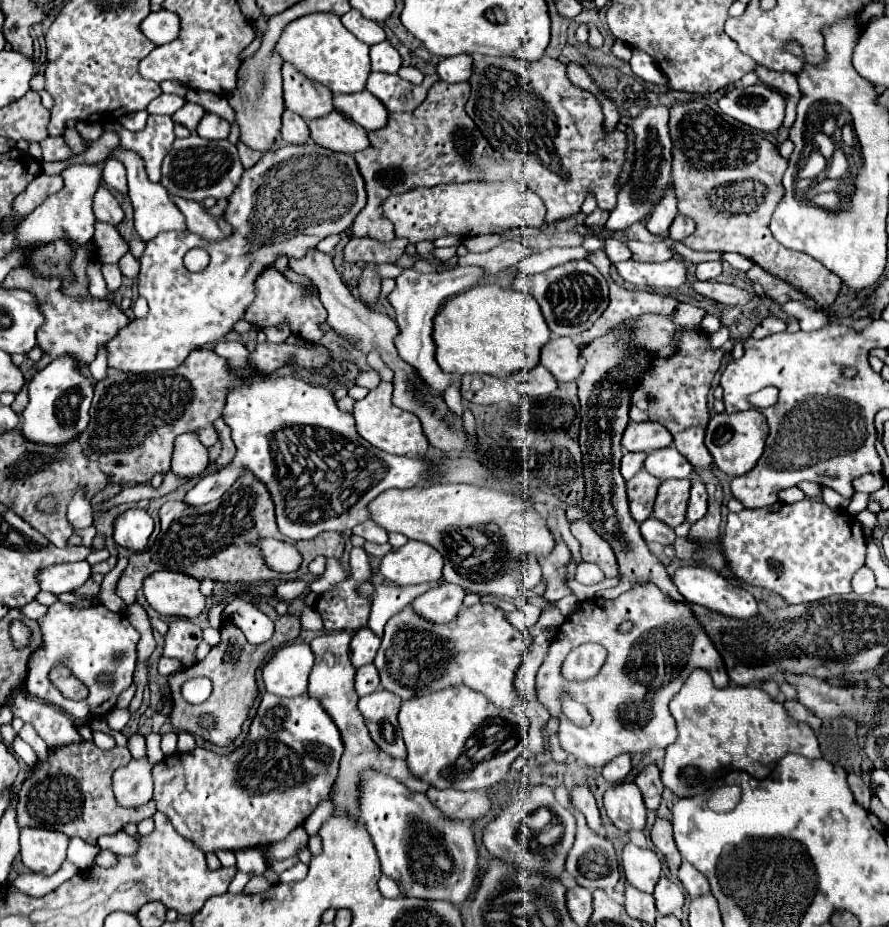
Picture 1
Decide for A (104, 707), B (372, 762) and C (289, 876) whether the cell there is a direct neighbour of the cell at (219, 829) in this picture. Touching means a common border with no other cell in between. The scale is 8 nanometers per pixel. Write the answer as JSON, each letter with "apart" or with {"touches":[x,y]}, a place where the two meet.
{"A":"apart","B":{"touches":[338,730]},"C":"apart"}

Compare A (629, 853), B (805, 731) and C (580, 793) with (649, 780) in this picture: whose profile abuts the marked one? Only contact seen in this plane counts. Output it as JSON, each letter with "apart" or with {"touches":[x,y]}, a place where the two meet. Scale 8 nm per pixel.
{"A":"apart","B":{"touches":[661,778]},"C":"apart"}

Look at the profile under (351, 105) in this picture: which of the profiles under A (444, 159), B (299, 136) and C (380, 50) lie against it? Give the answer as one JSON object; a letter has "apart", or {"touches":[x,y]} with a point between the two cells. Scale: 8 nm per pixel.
{"A":{"touches":[383,126]},"B":"apart","C":"apart"}

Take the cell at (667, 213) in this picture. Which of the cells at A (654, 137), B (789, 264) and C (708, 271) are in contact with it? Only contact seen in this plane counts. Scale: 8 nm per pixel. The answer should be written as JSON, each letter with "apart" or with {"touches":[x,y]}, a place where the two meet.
{"A":{"touches":[656,205]},"B":{"touches":[676,199]},"C":"apart"}

